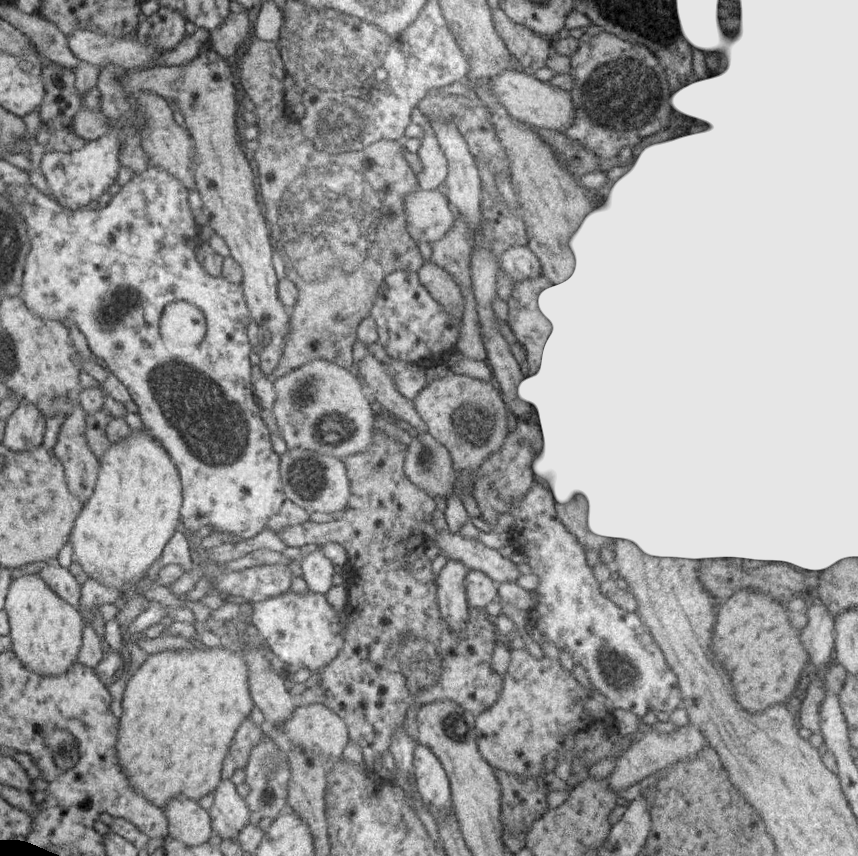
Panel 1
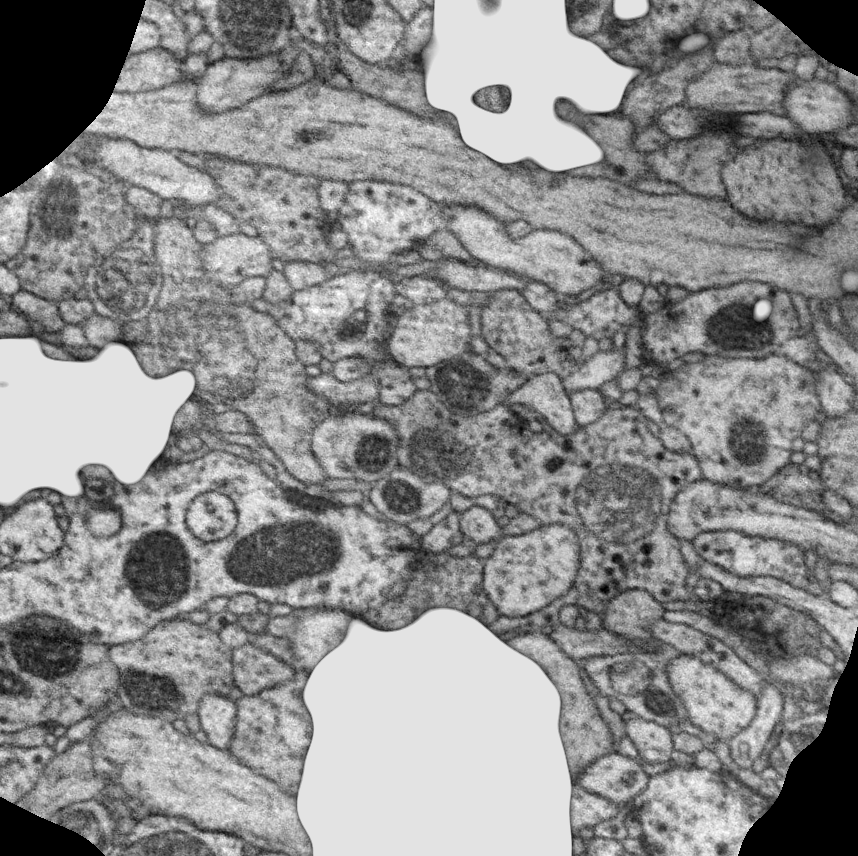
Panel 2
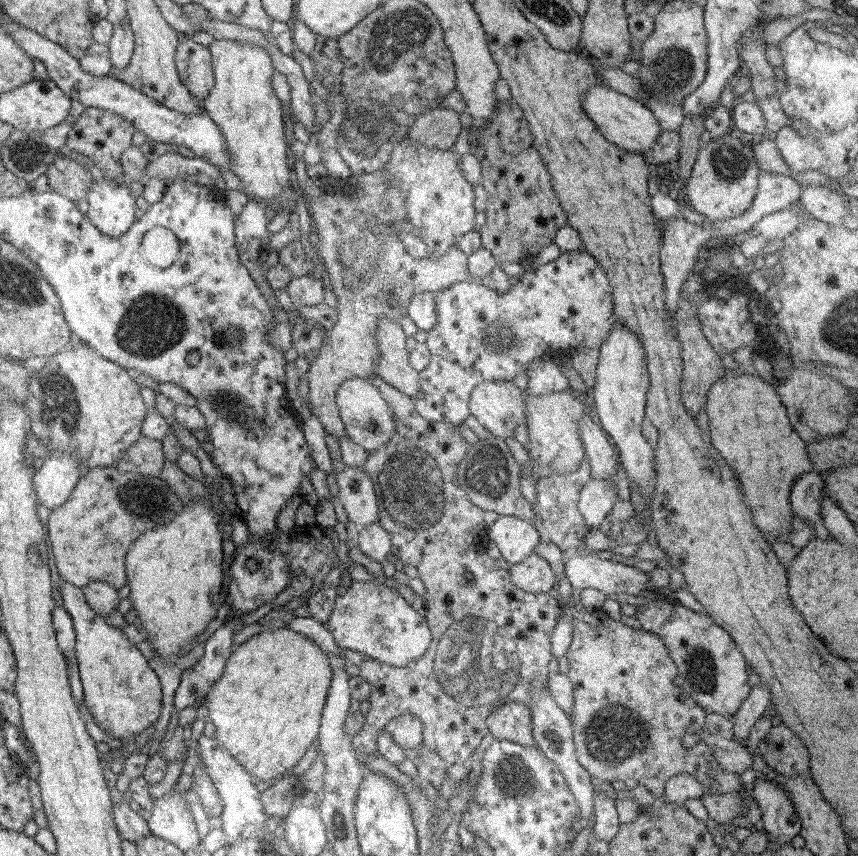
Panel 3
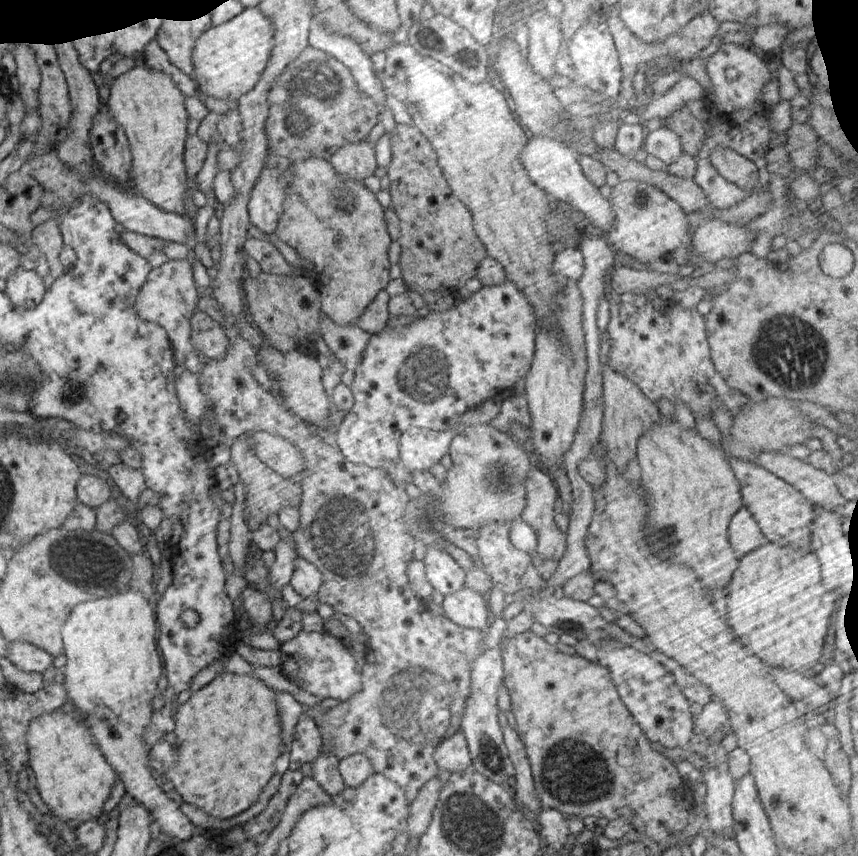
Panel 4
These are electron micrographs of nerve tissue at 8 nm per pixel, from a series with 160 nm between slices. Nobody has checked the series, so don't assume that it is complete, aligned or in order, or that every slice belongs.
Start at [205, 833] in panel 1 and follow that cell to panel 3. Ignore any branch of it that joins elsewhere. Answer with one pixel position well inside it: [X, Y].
[243, 815]

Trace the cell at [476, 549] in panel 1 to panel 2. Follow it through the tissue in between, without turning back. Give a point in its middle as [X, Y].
[605, 366]

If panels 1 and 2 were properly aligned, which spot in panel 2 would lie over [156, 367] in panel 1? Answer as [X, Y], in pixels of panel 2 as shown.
[232, 561]

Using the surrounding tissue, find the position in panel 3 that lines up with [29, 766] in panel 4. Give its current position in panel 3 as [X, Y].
[83, 702]

